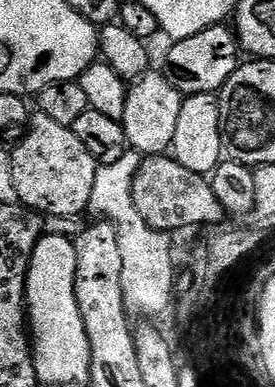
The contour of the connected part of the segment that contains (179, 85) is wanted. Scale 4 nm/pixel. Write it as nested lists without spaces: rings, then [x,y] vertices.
[[[225,23],[213,24],[208,30],[200,30],[200,34],[192,34],[192,38],[175,40],[169,46],[166,65],[161,65],[160,71],[183,97],[221,92],[224,82],[232,78],[240,63],[238,37],[235,29]]]

